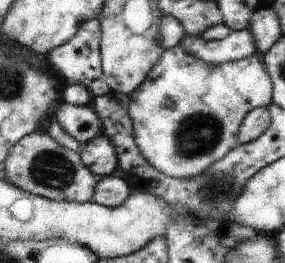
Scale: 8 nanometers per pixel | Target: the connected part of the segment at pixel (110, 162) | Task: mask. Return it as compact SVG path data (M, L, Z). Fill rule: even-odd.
M103 133L93 138L91 142L82 144L80 155L84 167L90 168L95 175L101 178L111 176L119 163L116 148Z

